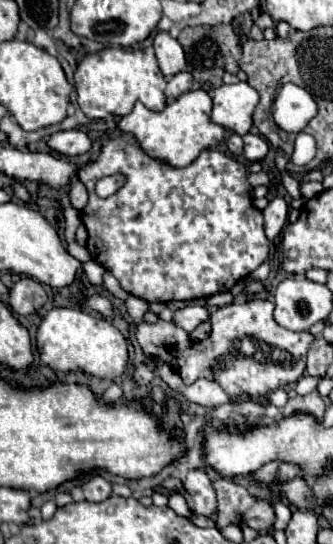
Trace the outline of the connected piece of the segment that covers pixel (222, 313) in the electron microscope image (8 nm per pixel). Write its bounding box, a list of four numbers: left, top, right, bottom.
[126,296,314,400]

